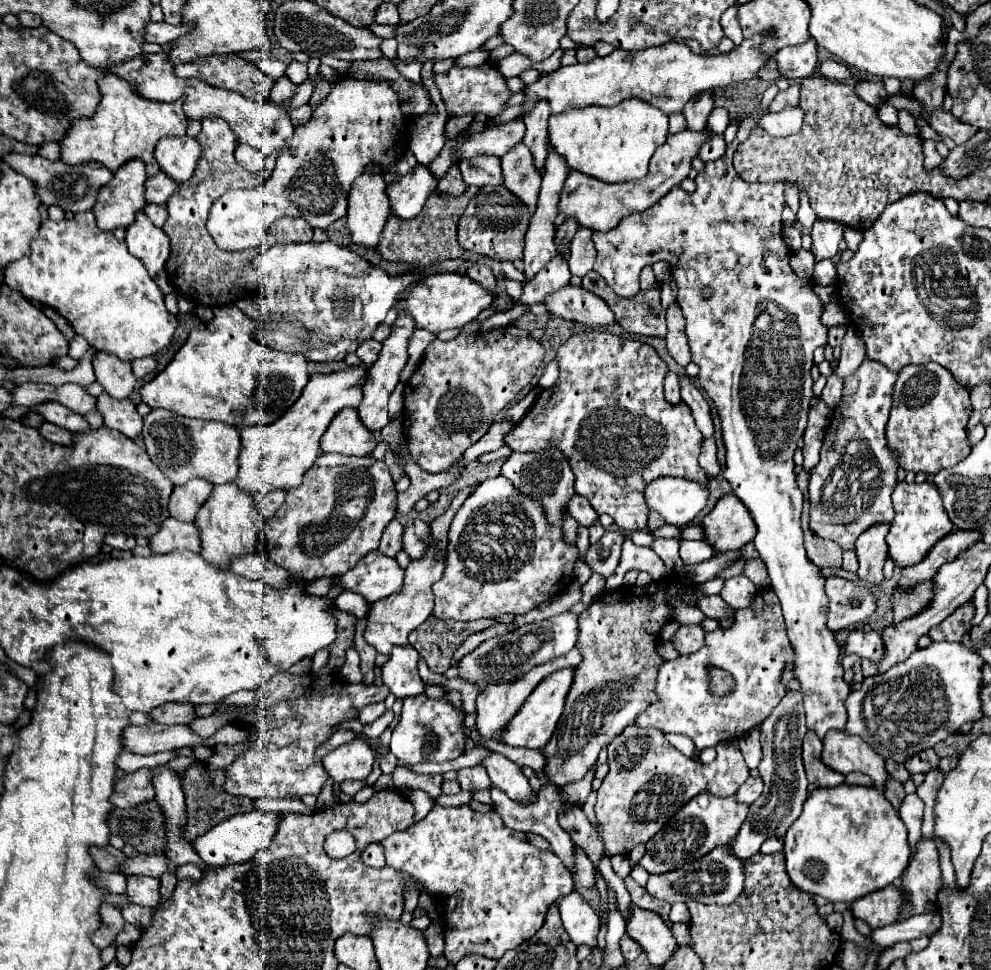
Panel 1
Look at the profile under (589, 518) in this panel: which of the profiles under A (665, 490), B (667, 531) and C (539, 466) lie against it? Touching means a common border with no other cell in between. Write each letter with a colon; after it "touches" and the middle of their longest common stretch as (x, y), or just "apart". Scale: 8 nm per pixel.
A: apart
B: apart
C: touches (568, 503)

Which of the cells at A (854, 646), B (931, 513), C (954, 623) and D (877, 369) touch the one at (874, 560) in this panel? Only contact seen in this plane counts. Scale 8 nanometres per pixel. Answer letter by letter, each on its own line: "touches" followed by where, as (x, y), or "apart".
A: apart
B: touches (886, 541)
C: apart
D: touches (871, 526)

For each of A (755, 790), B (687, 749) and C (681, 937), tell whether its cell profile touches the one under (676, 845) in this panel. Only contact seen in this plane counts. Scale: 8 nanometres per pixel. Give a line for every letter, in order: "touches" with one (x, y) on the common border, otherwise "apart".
A: touches (740, 802)
B: apart
C: apart

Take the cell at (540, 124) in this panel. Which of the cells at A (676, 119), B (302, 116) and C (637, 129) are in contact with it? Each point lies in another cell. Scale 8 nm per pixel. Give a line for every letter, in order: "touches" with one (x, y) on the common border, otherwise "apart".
A: apart
B: apart
C: touches (547, 127)

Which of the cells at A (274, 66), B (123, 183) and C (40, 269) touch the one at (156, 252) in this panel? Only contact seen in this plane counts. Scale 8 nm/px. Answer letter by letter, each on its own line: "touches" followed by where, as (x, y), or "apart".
A: apart
B: touches (134, 219)
C: touches (144, 266)

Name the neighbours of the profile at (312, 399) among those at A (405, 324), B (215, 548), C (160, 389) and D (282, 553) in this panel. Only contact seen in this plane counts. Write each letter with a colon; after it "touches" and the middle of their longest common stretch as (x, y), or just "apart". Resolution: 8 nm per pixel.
A: touches (362, 387)
B: touches (243, 488)
C: touches (281, 414)
D: touches (305, 473)

